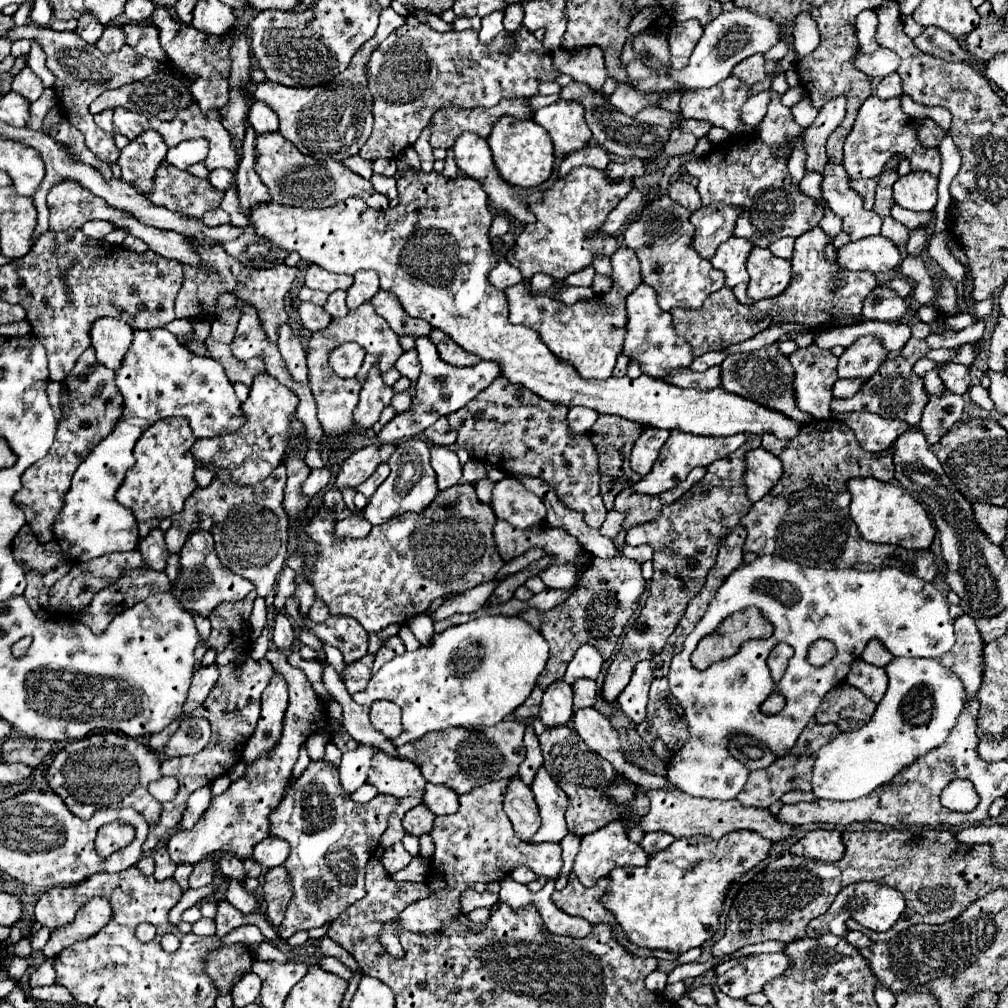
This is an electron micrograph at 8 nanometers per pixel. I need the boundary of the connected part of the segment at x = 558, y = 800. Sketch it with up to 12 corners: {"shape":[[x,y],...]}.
{"shape":[[540,768],[532,792],[542,826],[530,844],[560,842],[568,834],[568,798]]}

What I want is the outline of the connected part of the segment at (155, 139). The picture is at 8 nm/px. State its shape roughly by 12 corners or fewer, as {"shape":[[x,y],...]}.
{"shape":[[156,132],[122,148],[122,180],[148,194],[168,146]]}

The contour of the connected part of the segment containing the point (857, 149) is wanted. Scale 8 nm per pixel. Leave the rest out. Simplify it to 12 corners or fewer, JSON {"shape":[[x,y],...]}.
{"shape":[[870,96],[844,144],[850,180],[876,178],[894,156],[940,174],[900,96]]}

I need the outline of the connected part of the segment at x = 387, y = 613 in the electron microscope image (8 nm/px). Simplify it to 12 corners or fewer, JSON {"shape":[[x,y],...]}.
{"shape":[[472,484],[366,538],[322,504],[306,578],[368,632],[504,566]]}

